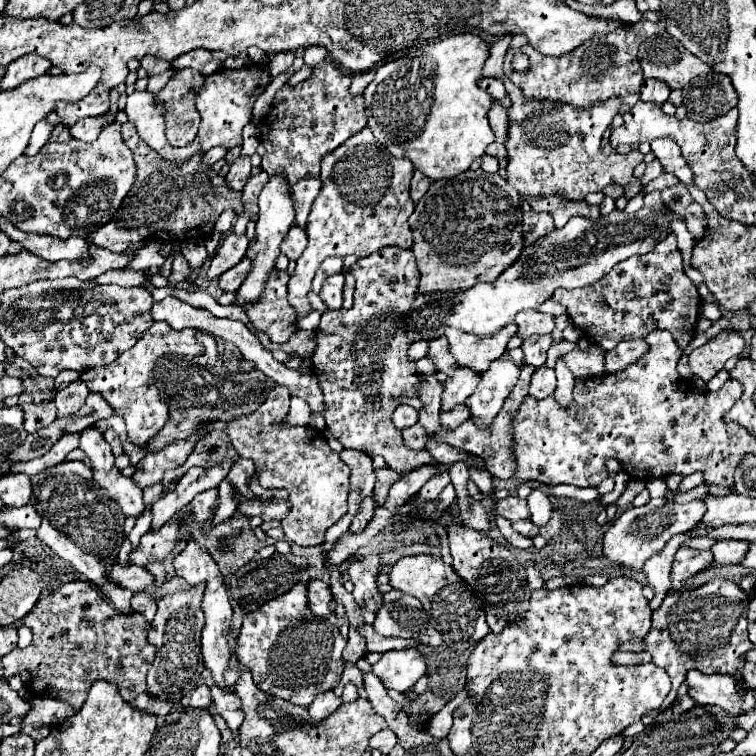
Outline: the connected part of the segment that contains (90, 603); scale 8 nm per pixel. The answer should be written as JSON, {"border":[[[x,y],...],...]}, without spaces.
{"border":[[[69,582],[41,596],[37,606],[23,618],[23,624],[33,630],[33,642],[1,658],[5,680],[19,676],[27,690],[67,702],[75,712],[79,712],[91,684],[99,678],[113,682],[125,702],[145,692],[145,678],[155,658],[155,646],[147,640],[151,626],[141,612],[119,614],[101,590],[87,582]]]}

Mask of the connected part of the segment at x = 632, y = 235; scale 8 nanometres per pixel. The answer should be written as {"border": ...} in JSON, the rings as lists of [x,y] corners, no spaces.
{"border":[[[657,206],[655,210],[641,208],[639,212],[635,212],[631,216],[621,210],[613,210],[609,216],[601,216],[599,220],[573,216],[573,218],[569,218],[569,222],[561,230],[553,230],[551,234],[539,238],[535,244],[527,246],[521,252],[521,256],[517,258],[517,262],[513,262],[513,266],[503,270],[495,282],[481,282],[477,286],[457,290],[457,292],[445,292],[445,294],[417,294],[417,298],[413,302],[413,310],[409,312],[407,338],[411,338],[413,342],[415,340],[431,342],[431,340],[443,336],[447,328],[465,330],[467,334],[477,334],[477,336],[479,334],[495,334],[497,330],[501,330],[503,326],[513,322],[517,312],[529,310],[529,308],[539,308],[539,304],[543,304],[547,298],[551,298],[553,290],[557,290],[557,288],[573,290],[573,288],[591,286],[593,282],[603,278],[617,262],[627,260],[633,254],[651,252],[655,248],[655,244],[669,232],[671,232],[669,218],[661,210],[661,206]]]}

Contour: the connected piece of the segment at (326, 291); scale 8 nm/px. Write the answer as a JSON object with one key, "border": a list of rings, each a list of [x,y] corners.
{"border":[[[339,272],[339,274],[333,274],[325,280],[323,288],[321,288],[321,300],[325,302],[325,306],[329,310],[337,310],[342,307],[343,303],[343,289],[345,284],[345,276]]]}

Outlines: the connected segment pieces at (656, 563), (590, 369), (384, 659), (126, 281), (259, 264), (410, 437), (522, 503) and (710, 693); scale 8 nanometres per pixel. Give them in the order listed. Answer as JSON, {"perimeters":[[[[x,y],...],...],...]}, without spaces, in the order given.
{"perimeters":[[[[687,530],[685,534],[679,534],[677,538],[671,538],[665,548],[661,552],[657,552],[655,556],[651,556],[645,566],[643,566],[643,574],[649,582],[649,586],[655,590],[655,598],[649,602],[651,604],[651,610],[657,610],[663,602],[663,598],[667,596],[667,590],[671,588],[671,582],[669,582],[669,570],[671,570],[671,562],[673,562],[673,556],[675,552],[681,548],[681,544],[689,542],[691,538],[695,538],[691,534],[691,530]]],[[[591,346],[585,352],[575,350],[575,352],[563,354],[561,360],[567,364],[567,368],[573,372],[575,378],[589,378],[589,376],[603,374],[603,356],[605,356],[605,350],[601,350],[599,346]]],[[[393,650],[381,656],[381,660],[373,666],[373,674],[383,682],[385,688],[405,692],[417,684],[421,674],[425,674],[425,668],[427,668],[427,662],[421,652]]],[[[121,268],[121,270],[113,270],[109,274],[101,274],[101,278],[97,278],[95,282],[99,282],[99,284],[117,284],[117,286],[129,288],[129,286],[145,284],[145,274],[135,272],[131,268]]],[[[273,174],[269,178],[269,182],[263,186],[261,196],[259,196],[259,220],[257,220],[257,236],[255,242],[249,244],[247,256],[253,260],[253,270],[247,276],[247,280],[241,284],[241,288],[237,290],[237,300],[235,304],[245,304],[245,302],[253,302],[261,290],[263,290],[263,282],[269,276],[269,272],[275,266],[275,258],[279,256],[279,244],[285,238],[289,226],[295,222],[295,208],[293,208],[293,198],[291,198],[291,186],[285,178],[285,174]]],[[[421,424],[405,428],[403,430],[403,442],[409,450],[423,450],[423,446],[425,446],[425,428]]],[[[509,496],[509,498],[497,500],[495,514],[497,516],[503,516],[507,520],[525,520],[525,518],[529,518],[527,500],[519,498],[519,496]]],[[[689,670],[685,682],[689,686],[689,696],[697,704],[719,706],[733,716],[749,712],[755,706],[753,690],[749,690],[747,696],[741,700],[737,694],[735,680],[731,676],[723,676],[723,674],[707,676],[707,674],[701,674],[699,670]]]]}

